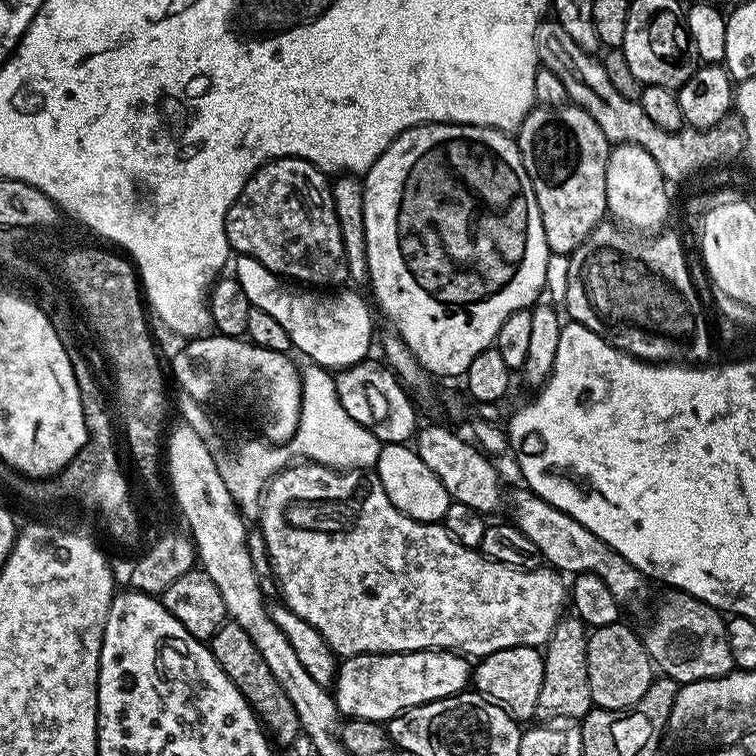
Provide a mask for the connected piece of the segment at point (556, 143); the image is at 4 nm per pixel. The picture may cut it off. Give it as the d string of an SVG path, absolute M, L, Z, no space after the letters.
M567 102L560 107L533 107L521 122L514 139L522 158L522 166L526 166L526 174L530 174L530 186L534 186L534 198L538 202L548 251L555 255L557 252L561 258L567 257L600 225L608 211L606 162L610 145L606 134L598 130L598 122L594 122L586 110Z

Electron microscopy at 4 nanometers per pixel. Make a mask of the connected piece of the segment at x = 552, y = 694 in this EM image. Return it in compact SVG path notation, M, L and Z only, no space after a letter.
M575 614L565 615L554 626L552 637L548 639L548 643L543 649L544 677L536 707L536 716L541 721L545 722L554 718L581 721L585 714L594 707L590 694L590 674L586 670L587 645L586 626Z

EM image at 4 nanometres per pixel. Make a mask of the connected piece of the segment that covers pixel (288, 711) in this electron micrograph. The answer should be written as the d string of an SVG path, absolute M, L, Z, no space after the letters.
M226 622L212 636L210 647L218 666L222 666L226 678L230 678L230 682L238 686L238 690L246 698L248 705L259 716L265 733L277 745L278 743L292 744L296 739L301 739L298 710L294 710L294 702L290 702L286 690L282 690L282 682L274 678L262 654L258 654L258 646L254 646L250 634L246 634L246 630L242 630L242 626L238 626L235 622Z

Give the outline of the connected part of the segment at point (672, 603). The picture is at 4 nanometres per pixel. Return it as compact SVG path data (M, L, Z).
M668 590L665 593L657 602L644 632L642 628L644 648L653 665L679 685L729 676L734 671L734 665L728 625L720 609L711 608L689 592Z

